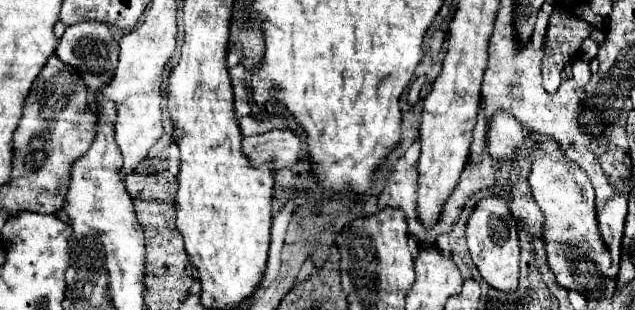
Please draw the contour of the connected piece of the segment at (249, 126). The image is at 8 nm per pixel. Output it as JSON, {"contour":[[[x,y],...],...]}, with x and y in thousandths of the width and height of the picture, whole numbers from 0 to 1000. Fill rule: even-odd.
{"contour":[[[384,374],[375,387],[378,400],[378,419],[384,439],[400,439],[400,432],[413,432],[413,426],[422,426],[422,419],[431,419],[431,413],[450,413],[450,387],[444,374],[428,374],[428,381],[419,381],[419,387],[403,387],[397,374]]]}

